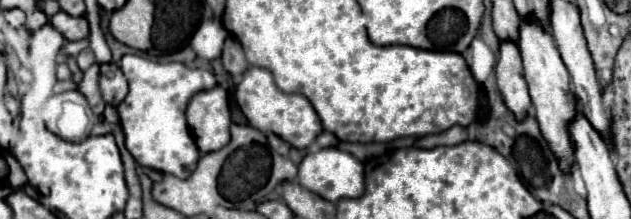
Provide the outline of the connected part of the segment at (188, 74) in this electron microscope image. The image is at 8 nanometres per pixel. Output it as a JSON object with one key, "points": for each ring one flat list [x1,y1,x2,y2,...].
{"points":[[125,54,119,62,129,80,129,94,117,106,121,128,125,132,125,148,137,164,155,168,177,178,189,178,199,160,199,150,189,132,185,110,193,94,217,86,217,78,209,70,187,68,181,62,153,62,137,54]]}

